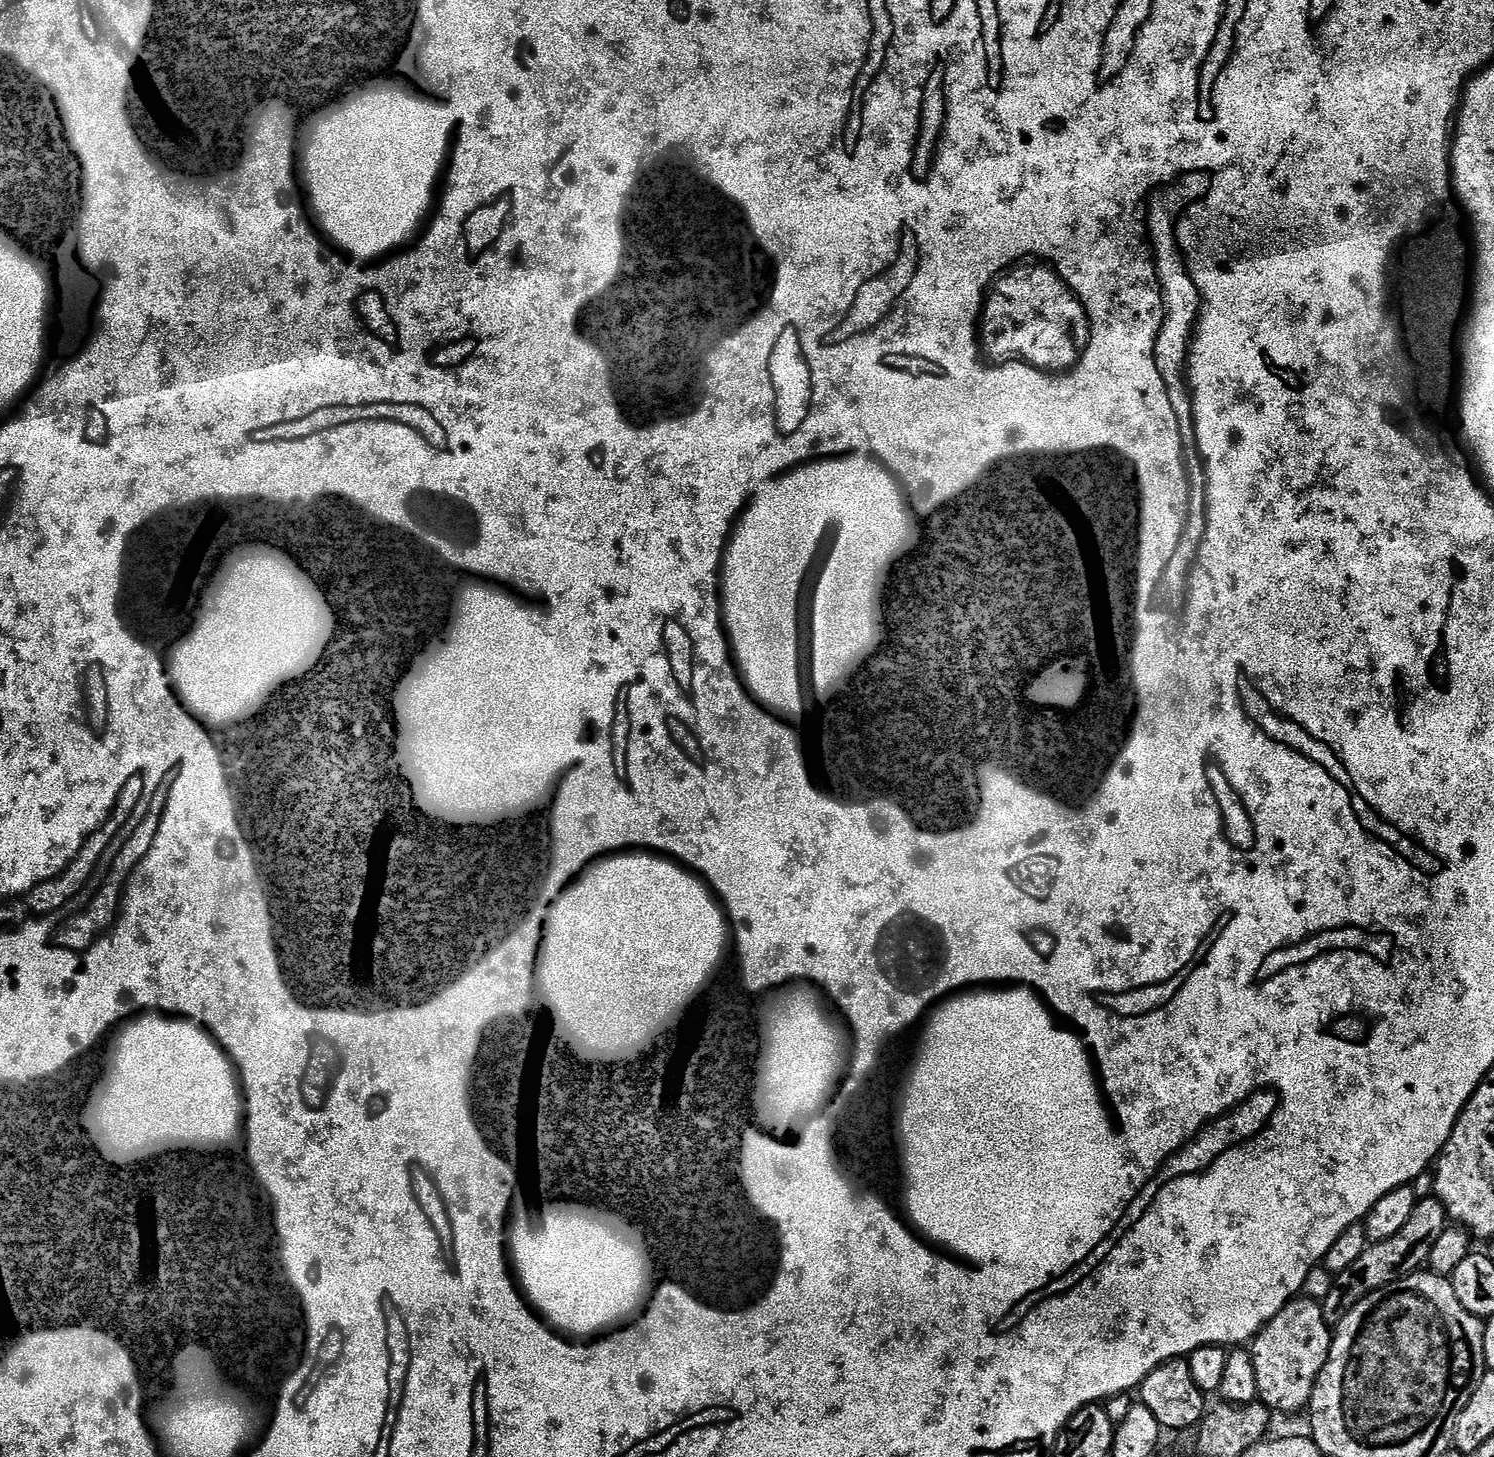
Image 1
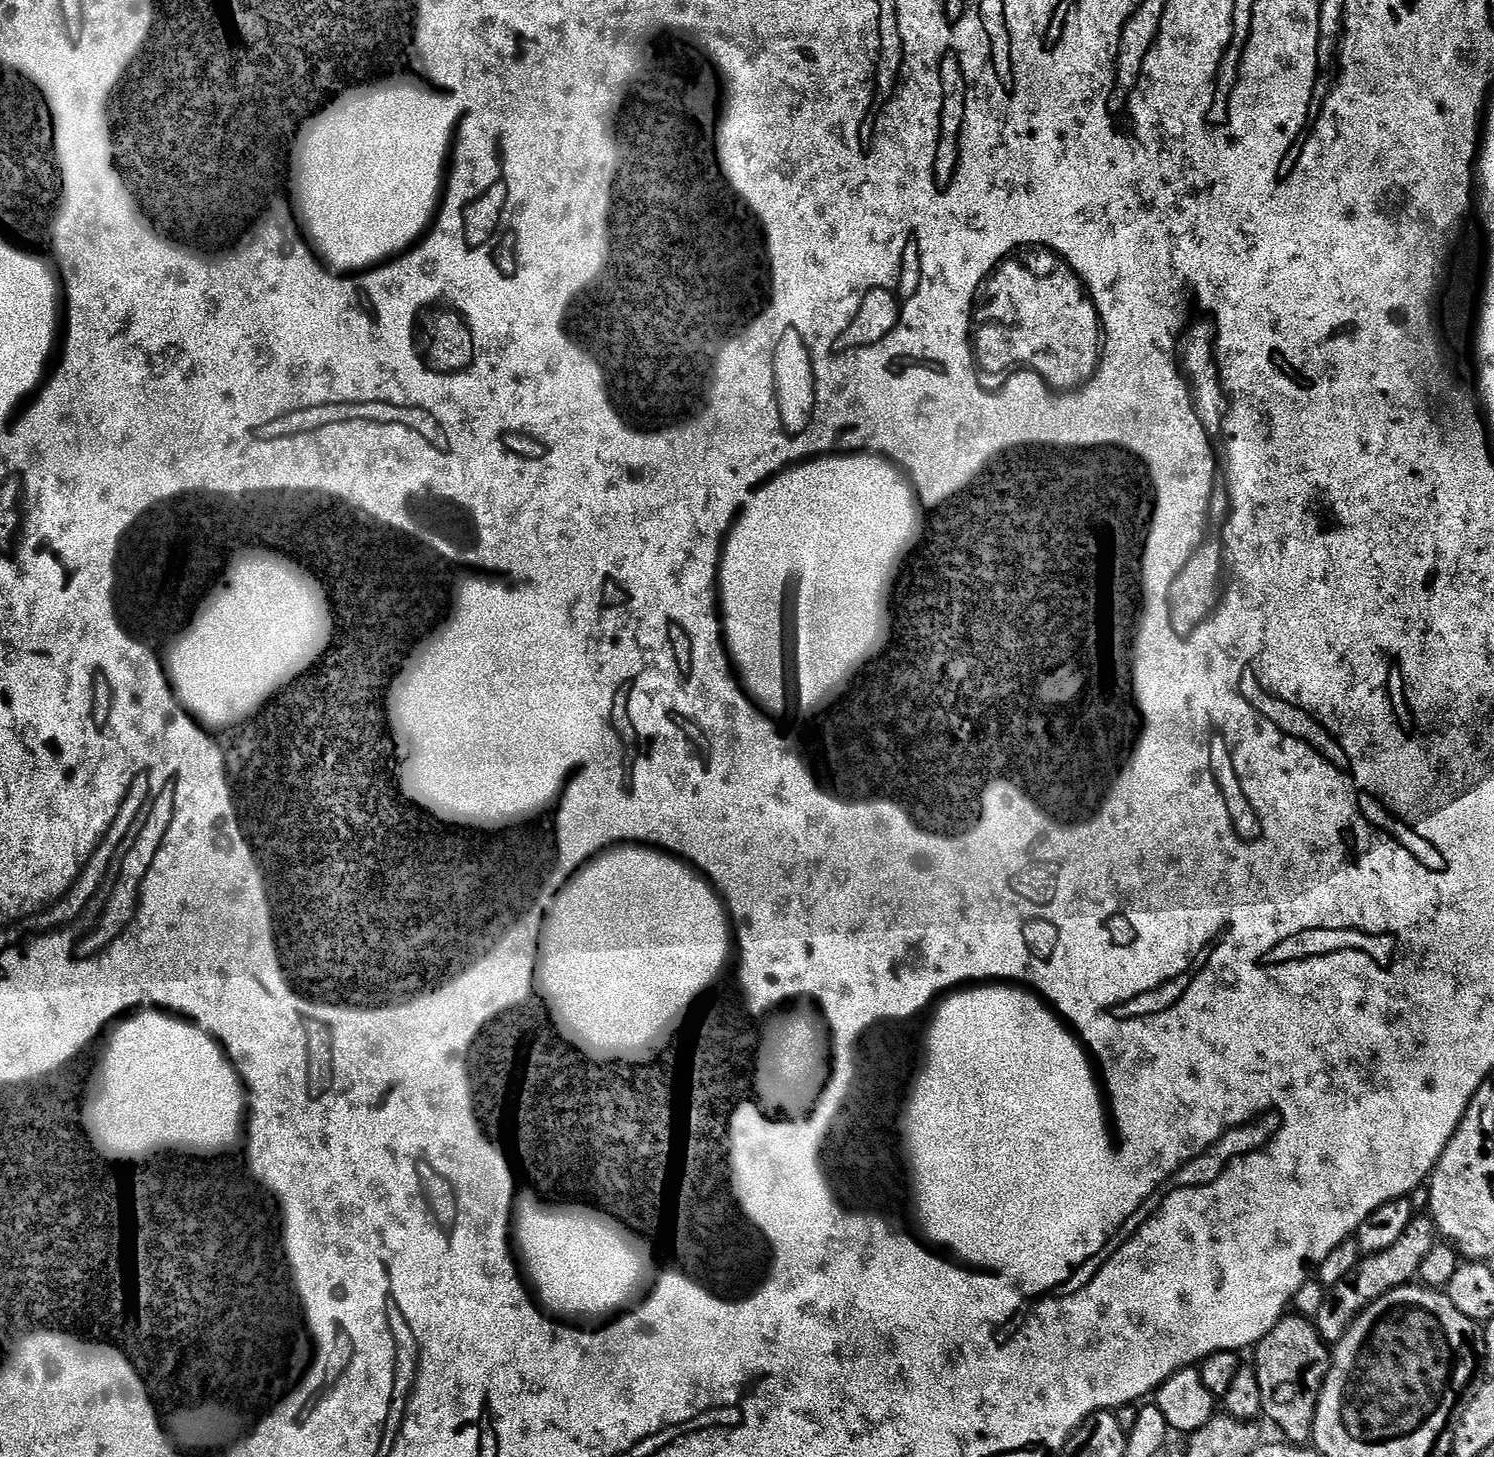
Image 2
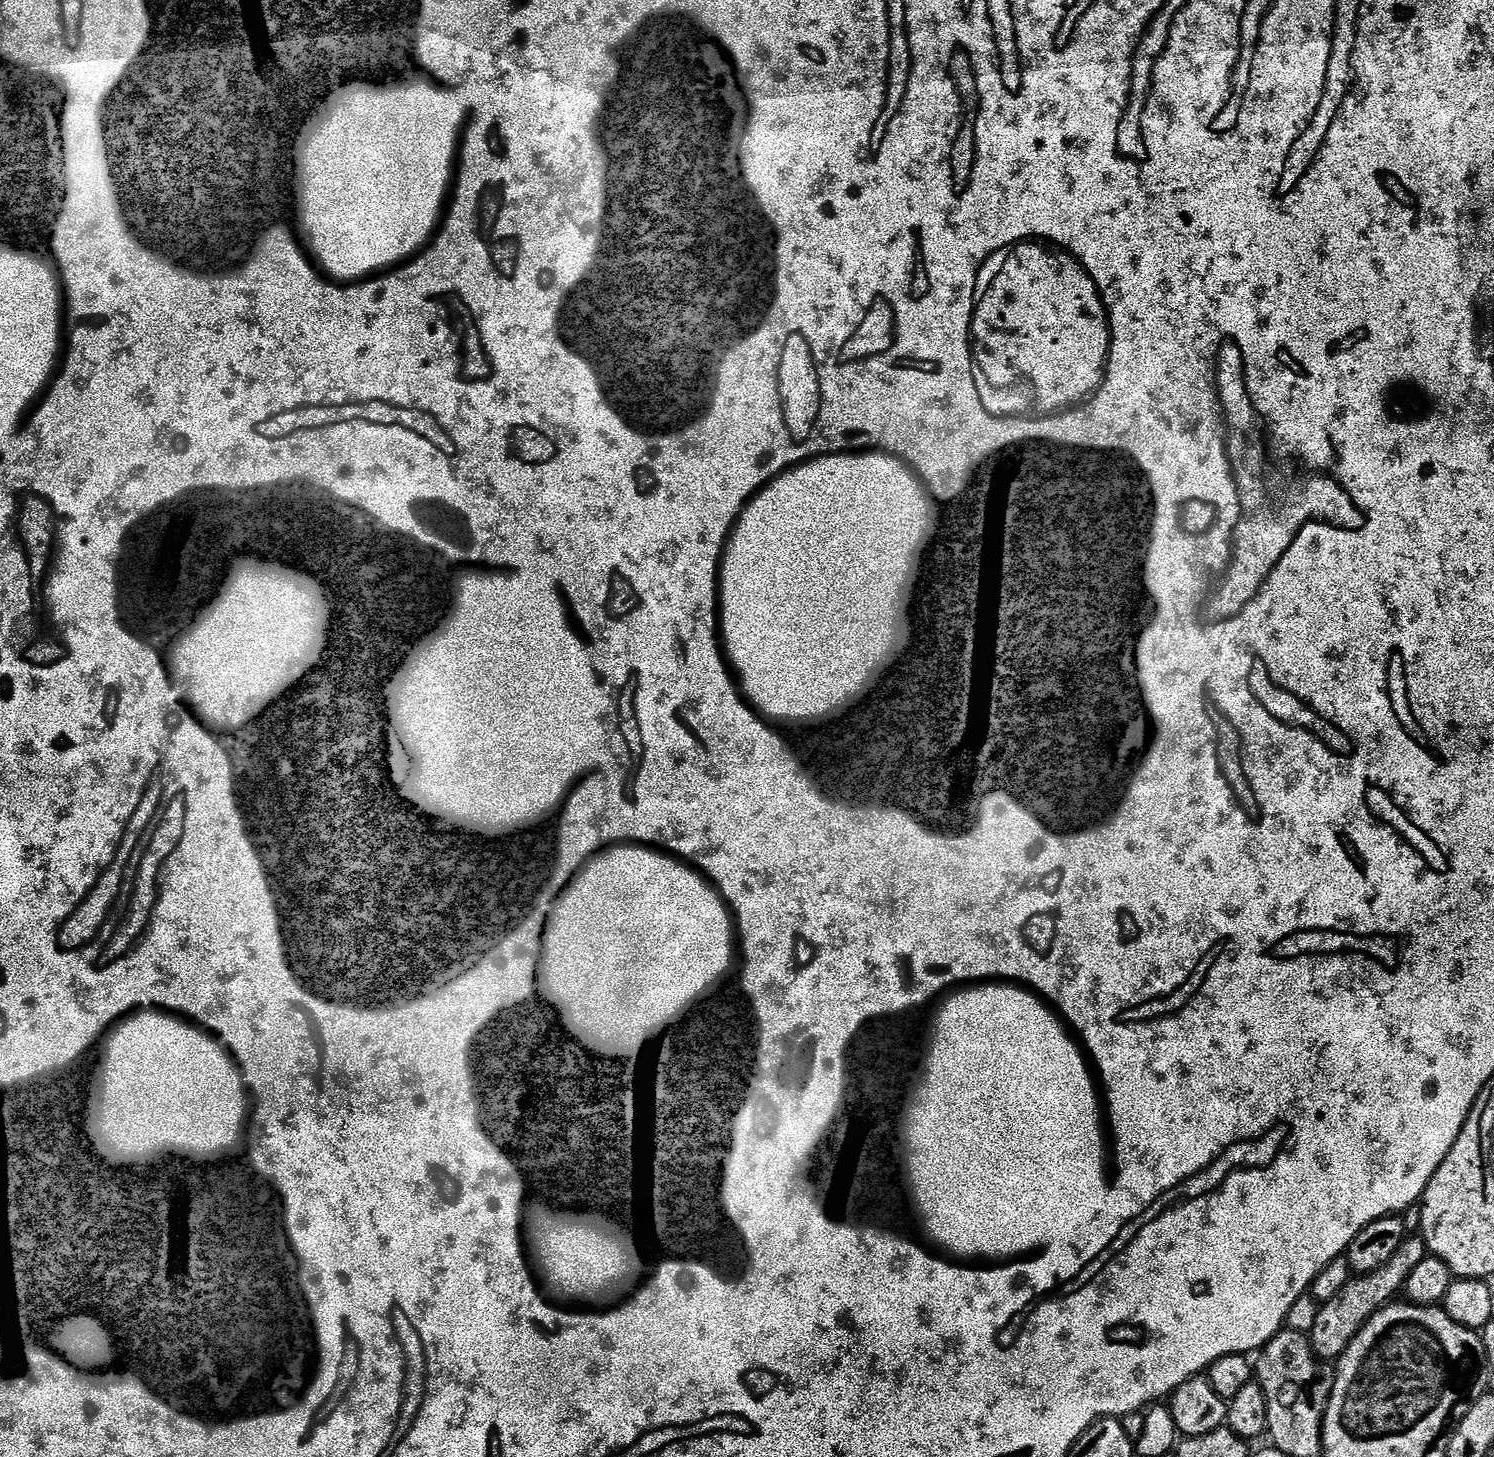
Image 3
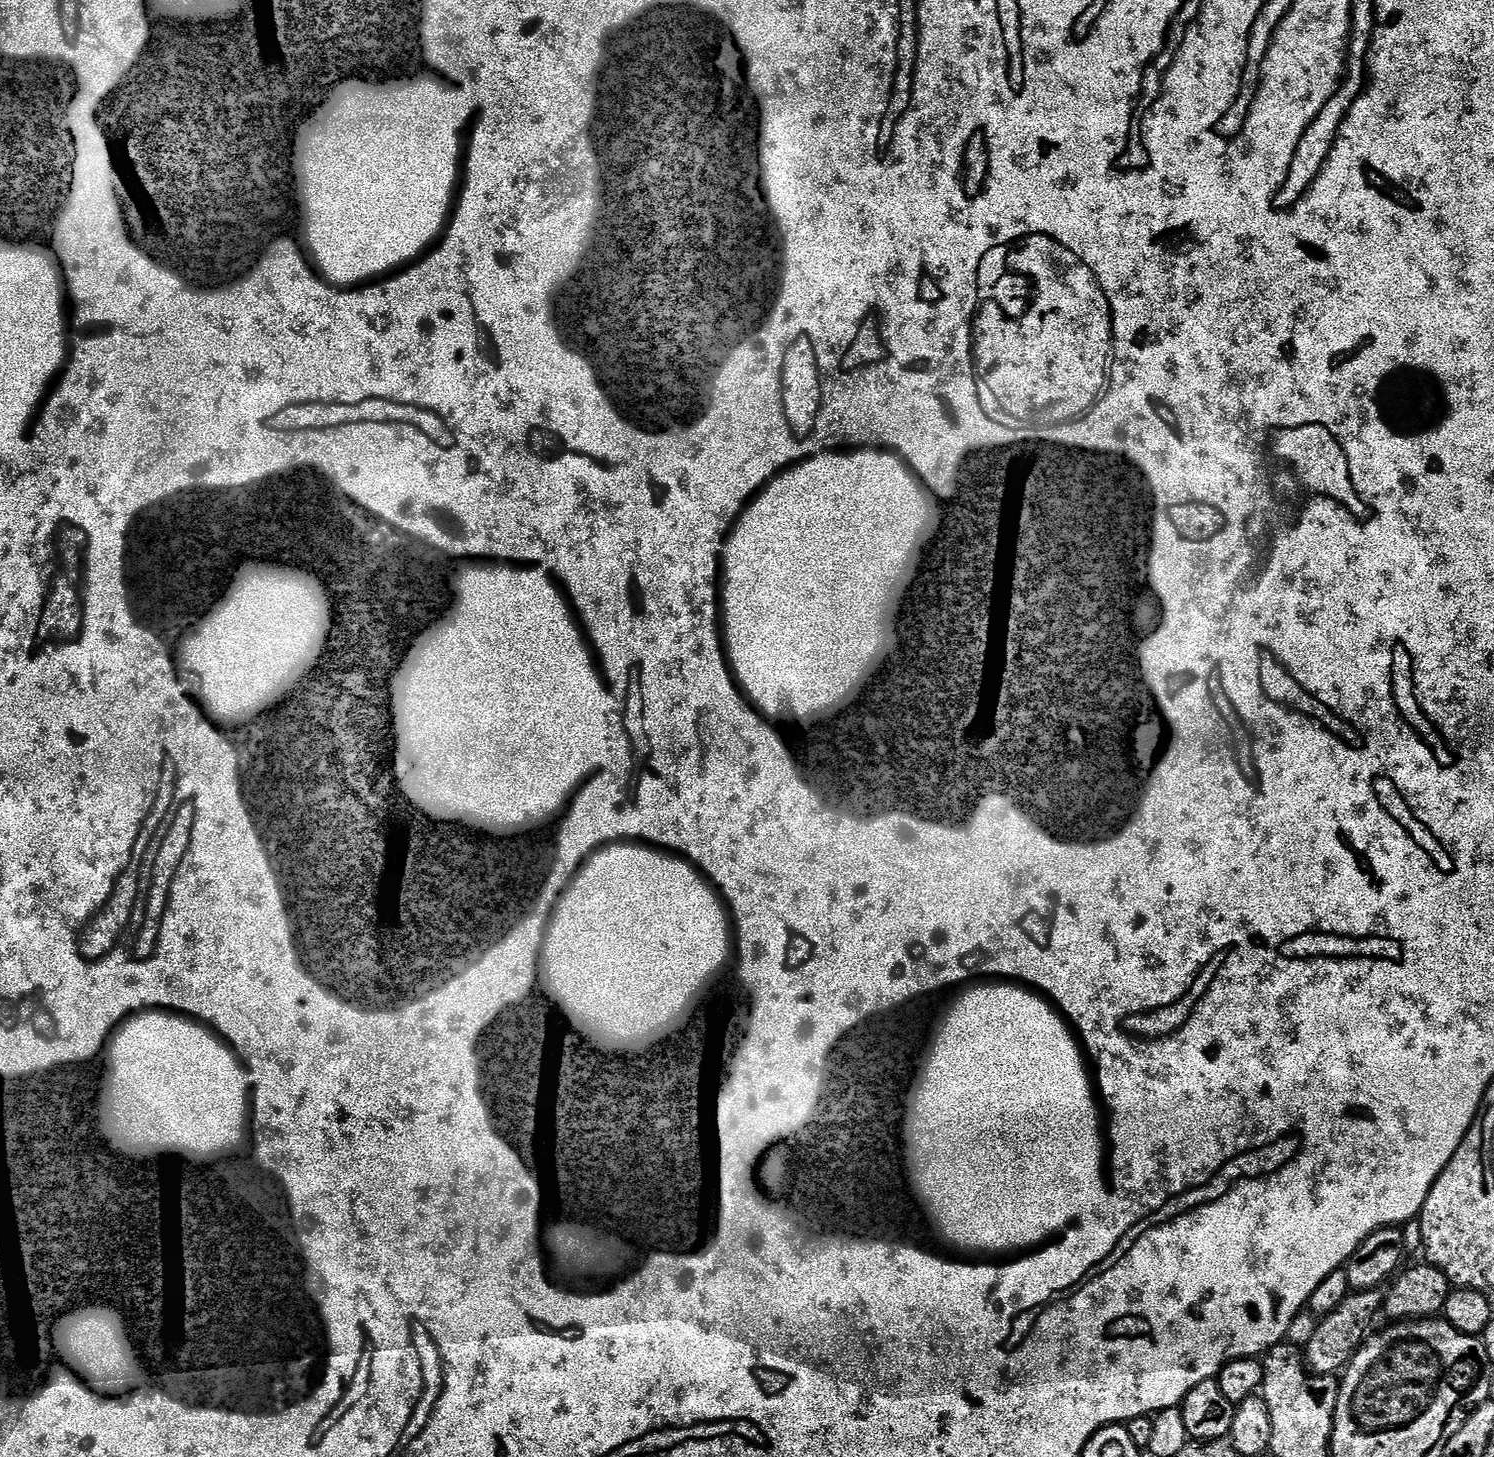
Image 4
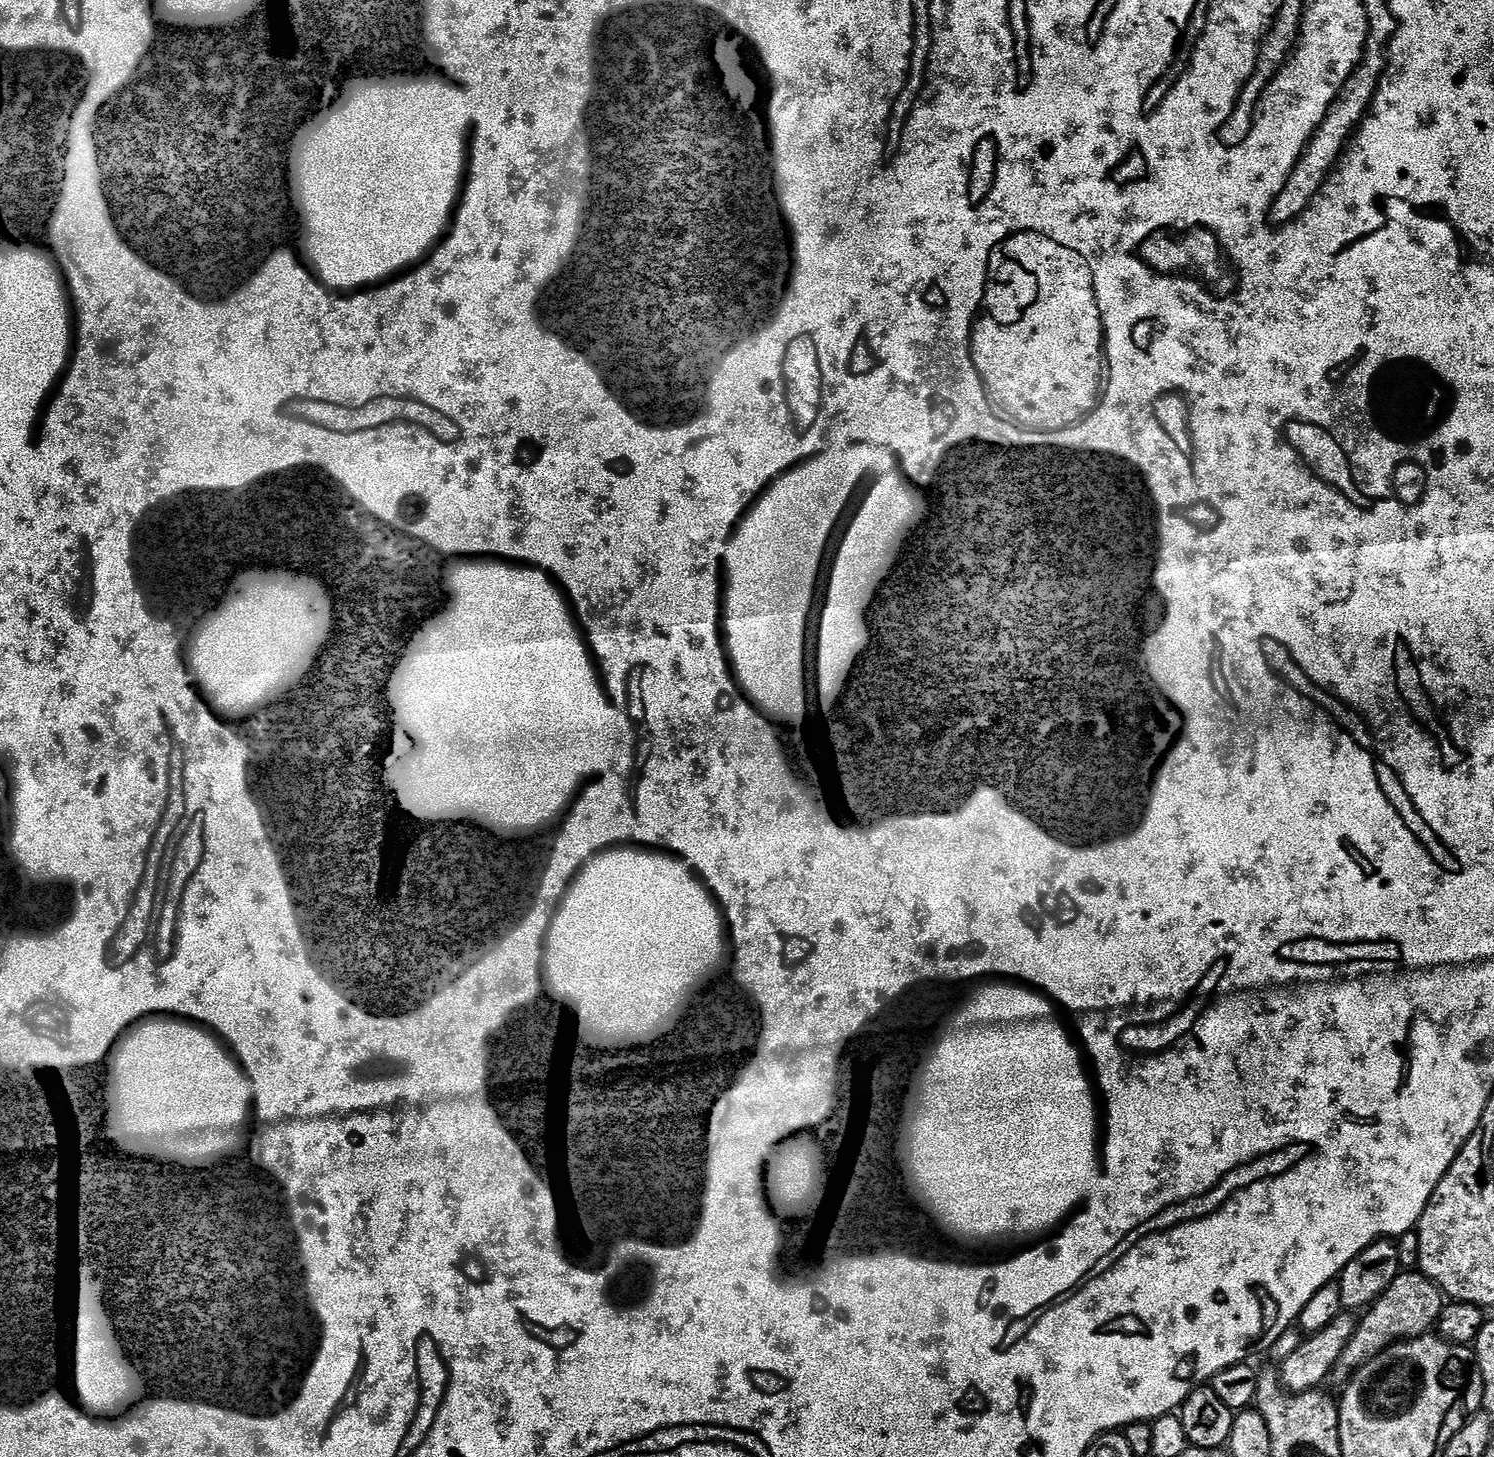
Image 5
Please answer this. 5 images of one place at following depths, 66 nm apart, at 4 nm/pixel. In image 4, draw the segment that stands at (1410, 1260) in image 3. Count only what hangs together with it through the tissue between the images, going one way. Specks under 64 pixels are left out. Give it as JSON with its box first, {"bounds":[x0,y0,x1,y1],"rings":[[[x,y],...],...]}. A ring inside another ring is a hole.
{"bounds":[1302,1290,1385,1376],"rings":[[[1380,1290],[1349,1291],[1348,1296],[1330,1314],[1319,1317],[1310,1342],[1302,1348],[1304,1363],[1309,1373],[1318,1376],[1336,1376],[1343,1373],[1352,1361],[1352,1355],[1360,1349],[1370,1329],[1372,1319],[1383,1309],[1385,1293]]]}

